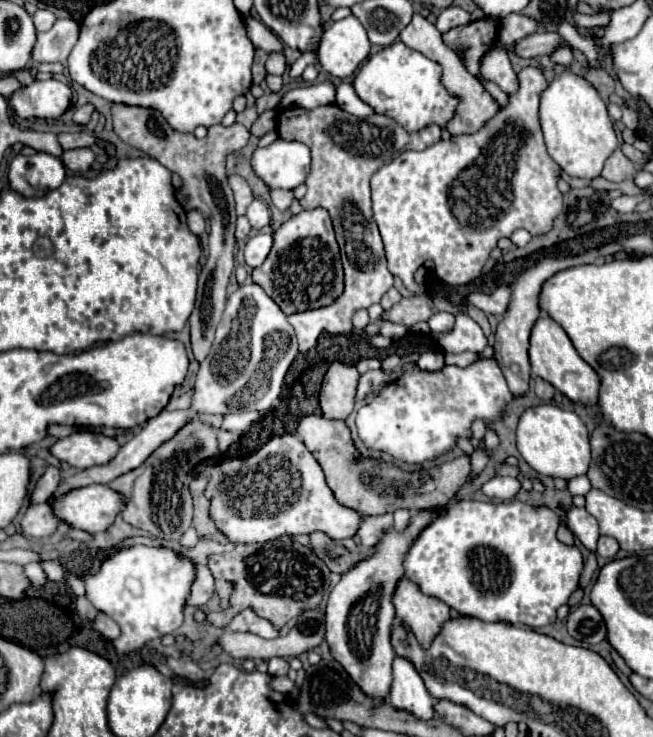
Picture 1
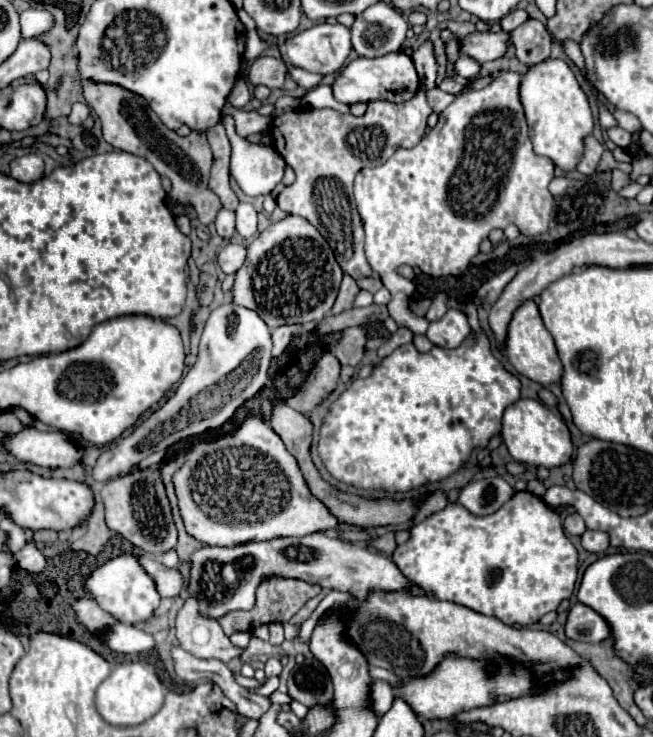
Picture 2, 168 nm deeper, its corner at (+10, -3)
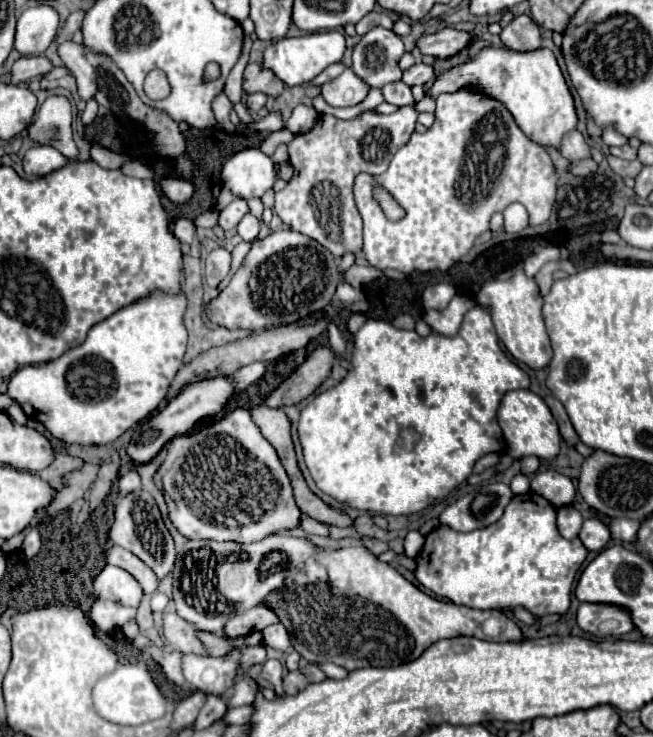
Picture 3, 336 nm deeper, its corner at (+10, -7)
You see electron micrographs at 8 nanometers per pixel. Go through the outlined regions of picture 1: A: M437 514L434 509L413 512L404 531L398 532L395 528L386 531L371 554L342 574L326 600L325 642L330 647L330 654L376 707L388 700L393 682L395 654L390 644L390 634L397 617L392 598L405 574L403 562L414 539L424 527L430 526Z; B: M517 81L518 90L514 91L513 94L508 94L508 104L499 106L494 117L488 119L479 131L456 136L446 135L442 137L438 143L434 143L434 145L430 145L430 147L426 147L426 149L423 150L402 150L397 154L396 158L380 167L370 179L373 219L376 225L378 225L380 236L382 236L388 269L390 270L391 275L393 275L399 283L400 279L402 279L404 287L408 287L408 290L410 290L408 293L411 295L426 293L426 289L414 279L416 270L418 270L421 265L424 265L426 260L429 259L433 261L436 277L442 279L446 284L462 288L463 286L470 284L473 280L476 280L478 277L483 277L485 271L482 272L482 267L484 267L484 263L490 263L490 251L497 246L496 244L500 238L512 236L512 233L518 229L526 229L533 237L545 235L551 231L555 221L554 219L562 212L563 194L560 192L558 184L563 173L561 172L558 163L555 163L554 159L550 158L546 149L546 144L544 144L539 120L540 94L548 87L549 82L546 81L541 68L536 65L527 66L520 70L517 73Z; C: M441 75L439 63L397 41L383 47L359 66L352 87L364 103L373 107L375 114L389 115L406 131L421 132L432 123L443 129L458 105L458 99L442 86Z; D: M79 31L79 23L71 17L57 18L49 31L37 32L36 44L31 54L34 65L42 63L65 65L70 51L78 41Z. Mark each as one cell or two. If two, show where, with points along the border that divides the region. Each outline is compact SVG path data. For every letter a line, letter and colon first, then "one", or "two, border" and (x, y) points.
A: one
B: one
C: one
D: one

